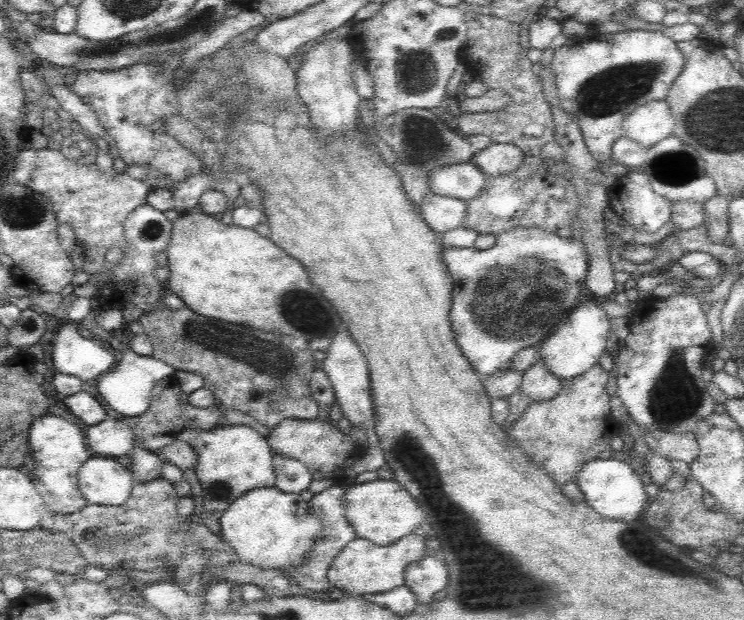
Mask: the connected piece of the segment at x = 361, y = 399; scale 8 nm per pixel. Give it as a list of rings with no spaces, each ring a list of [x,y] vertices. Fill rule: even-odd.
[[[345,328],[335,334],[330,348],[326,350],[326,358],[324,358],[323,371],[328,376],[329,382],[332,384],[335,400],[337,400],[342,414],[346,420],[362,430],[368,430],[374,426],[374,401],[372,400],[371,375],[367,358],[362,354],[357,342]]]

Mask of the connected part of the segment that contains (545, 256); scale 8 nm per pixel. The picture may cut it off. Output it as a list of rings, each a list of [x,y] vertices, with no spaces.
[[[521,226],[500,234],[489,250],[446,248],[443,258],[453,281],[450,323],[458,348],[481,377],[495,374],[522,348],[539,345],[554,330],[556,316],[566,314],[580,303],[578,296],[586,287],[589,255],[582,238],[560,238],[544,230]]]

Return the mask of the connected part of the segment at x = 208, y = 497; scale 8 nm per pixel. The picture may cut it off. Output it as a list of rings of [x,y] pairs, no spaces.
[[[221,422],[208,430],[198,427],[183,428],[174,433],[174,436],[190,444],[197,454],[194,470],[201,484],[205,510],[223,513],[236,498],[249,490],[275,486],[273,450],[267,437],[248,425]]]

